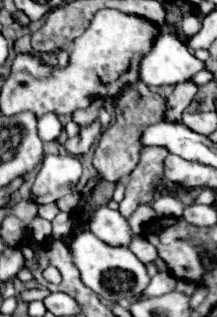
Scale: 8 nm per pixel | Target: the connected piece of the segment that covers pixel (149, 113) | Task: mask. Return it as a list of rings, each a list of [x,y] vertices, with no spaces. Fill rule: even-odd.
[[[142,80],[124,86],[120,96],[116,96],[116,120],[110,124],[104,132],[102,138],[94,150],[92,166],[96,168],[98,176],[108,180],[108,182],[120,182],[120,178],[128,176],[140,158],[140,134],[146,126],[156,124],[158,120],[164,120],[164,98],[158,96],[156,92],[150,92]]]

